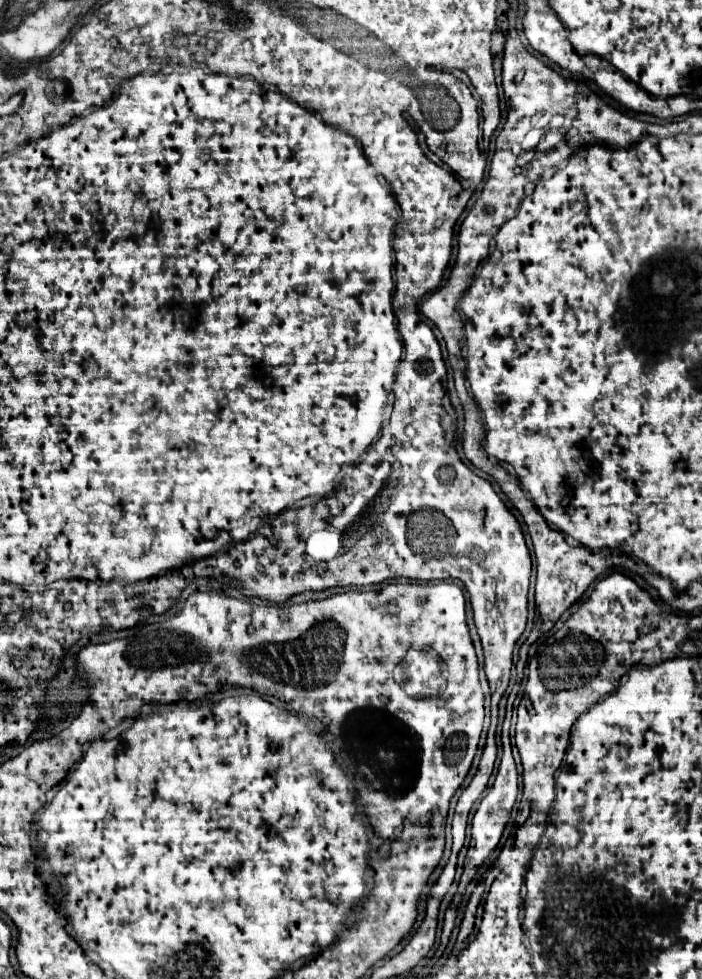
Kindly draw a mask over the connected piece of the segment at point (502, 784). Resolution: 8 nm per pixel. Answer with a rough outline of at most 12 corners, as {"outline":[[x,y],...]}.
{"outline":[[502,753],[496,781],[472,819],[456,899],[496,851],[516,801],[514,757]]}

